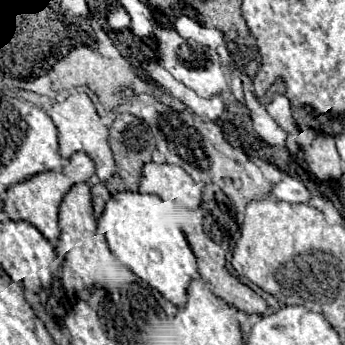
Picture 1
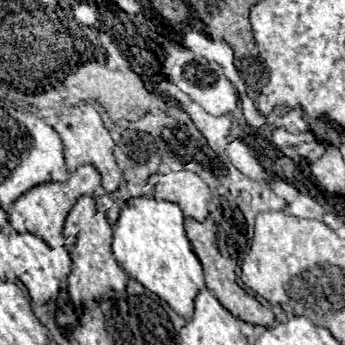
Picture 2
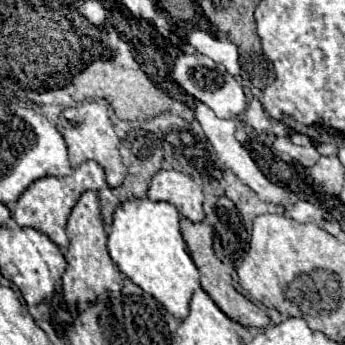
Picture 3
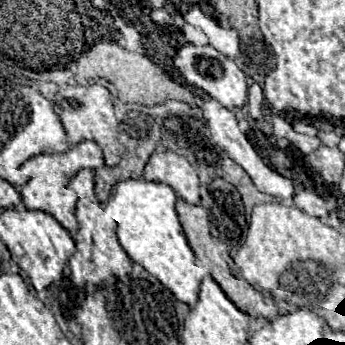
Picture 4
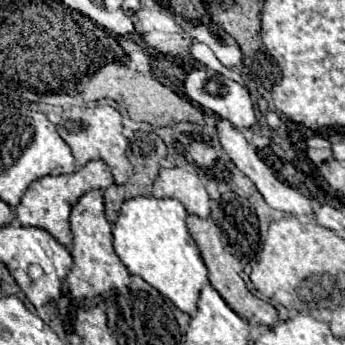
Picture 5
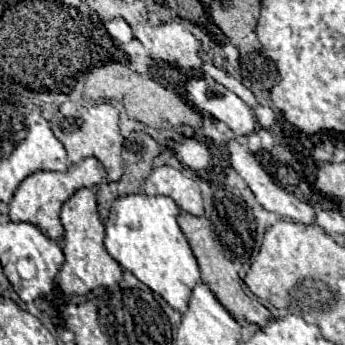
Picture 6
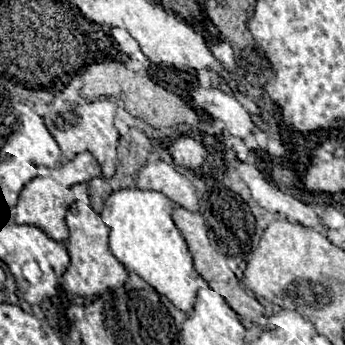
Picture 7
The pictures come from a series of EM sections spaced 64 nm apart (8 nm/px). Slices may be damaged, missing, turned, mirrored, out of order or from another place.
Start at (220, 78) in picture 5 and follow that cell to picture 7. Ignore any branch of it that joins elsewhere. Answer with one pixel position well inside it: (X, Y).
(216, 102)

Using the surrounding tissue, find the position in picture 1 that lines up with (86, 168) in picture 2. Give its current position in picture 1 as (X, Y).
(80, 155)

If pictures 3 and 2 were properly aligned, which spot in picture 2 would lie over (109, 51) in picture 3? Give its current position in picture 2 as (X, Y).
(104, 54)

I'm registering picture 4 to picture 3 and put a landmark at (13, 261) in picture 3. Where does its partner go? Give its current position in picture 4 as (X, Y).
(23, 245)

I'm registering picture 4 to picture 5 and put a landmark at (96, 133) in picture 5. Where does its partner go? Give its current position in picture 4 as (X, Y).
(89, 112)

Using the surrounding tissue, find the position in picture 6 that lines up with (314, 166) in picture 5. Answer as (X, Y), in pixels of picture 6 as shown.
(308, 168)

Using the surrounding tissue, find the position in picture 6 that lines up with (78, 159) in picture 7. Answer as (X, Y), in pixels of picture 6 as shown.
(84, 162)

